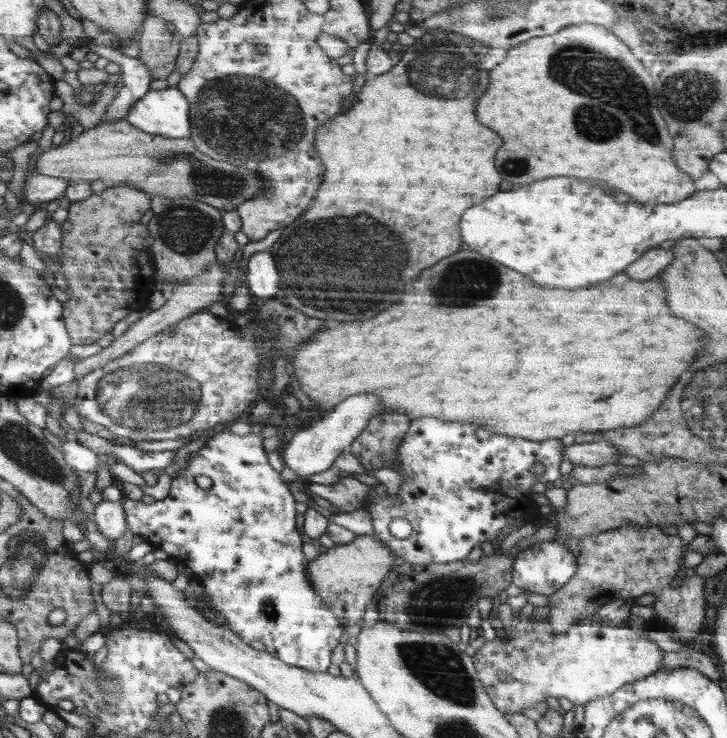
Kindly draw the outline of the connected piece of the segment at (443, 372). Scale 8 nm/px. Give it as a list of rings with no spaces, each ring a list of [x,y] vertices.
[[[466,250],[466,252],[456,252],[456,256],[452,258],[452,256],[448,256],[448,260],[440,260],[440,264],[436,264],[436,268],[428,268],[428,270],[424,270],[414,282],[410,282],[406,288],[404,288],[404,296],[396,302],[396,304],[392,304],[392,308],[388,308],[388,310],[384,310],[384,312],[378,312],[374,318],[370,318],[370,320],[354,320],[354,322],[340,322],[336,328],[324,328],[324,330],[320,330],[320,332],[316,332],[314,336],[312,336],[306,344],[302,343],[302,345],[298,345],[296,347],[296,351],[292,353],[289,360],[287,361],[287,365],[290,367],[290,372],[294,372],[294,376],[296,376],[296,380],[298,380],[298,386],[300,386],[300,390],[316,404],[316,410],[320,412],[320,414],[328,414],[328,412],[332,412],[334,410],[334,406],[336,404],[340,404],[342,400],[346,400],[348,396],[352,396],[352,394],[378,394],[378,400],[380,400],[380,412],[388,412],[388,410],[400,410],[402,414],[406,414],[410,420],[416,420],[418,418],[428,418],[428,416],[434,416],[434,418],[440,418],[440,420],[456,420],[456,422],[470,422],[470,424],[476,424],[476,426],[484,426],[484,428],[488,428],[488,432],[494,432],[496,434],[504,434],[504,436],[514,436],[516,438],[524,438],[526,440],[548,440],[548,439],[561,439],[566,434],[570,434],[570,432],[594,432],[594,434],[598,434],[596,430],[614,430],[614,428],[626,428],[626,426],[632,427],[639,424],[642,424],[652,412],[658,411],[658,404],[664,400],[664,396],[668,394],[668,390],[676,384],[676,380],[680,378],[680,374],[690,366],[690,358],[694,360],[696,358],[696,352],[700,350],[700,340],[702,340],[702,336],[704,336],[704,332],[702,330],[698,330],[696,326],[692,326],[692,324],[688,324],[686,320],[680,320],[680,318],[674,318],[672,314],[670,314],[670,310],[668,310],[668,306],[666,306],[666,294],[662,294],[662,282],[660,282],[660,274],[650,278],[650,280],[632,280],[632,278],[628,278],[626,276],[626,270],[620,272],[616,275],[616,280],[607,280],[608,284],[596,284],[596,288],[580,288],[580,290],[560,290],[560,288],[540,288],[540,286],[532,286],[532,282],[526,278],[526,276],[522,276],[520,272],[514,272],[512,268],[508,268],[506,266],[500,266],[499,263],[496,263],[494,260],[487,259],[484,260],[484,256],[480,256],[478,252],[472,252],[472,250]]]

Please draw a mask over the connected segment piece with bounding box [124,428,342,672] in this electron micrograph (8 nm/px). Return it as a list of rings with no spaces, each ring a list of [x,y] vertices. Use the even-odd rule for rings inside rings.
[[[220,428],[216,431],[216,434],[213,435],[212,439],[209,439],[205,442],[202,448],[200,449],[192,449],[192,453],[189,454],[190,462],[189,466],[184,470],[184,473],[178,478],[174,478],[172,480],[172,489],[170,494],[162,500],[155,501],[152,504],[146,504],[146,502],[142,502],[142,500],[132,500],[128,499],[127,497],[124,497],[124,508],[126,508],[126,512],[128,512],[128,522],[130,525],[130,529],[134,530],[138,536],[141,536],[144,538],[145,541],[148,541],[152,543],[152,546],[155,546],[156,550],[164,550],[168,555],[174,556],[176,558],[184,560],[185,564],[187,565],[187,569],[193,574],[194,577],[199,578],[206,588],[205,597],[204,597],[204,604],[206,606],[203,608],[203,611],[205,613],[208,613],[213,618],[216,618],[219,616],[217,620],[224,619],[224,623],[227,624],[226,628],[230,628],[232,632],[234,632],[236,635],[238,635],[246,644],[249,644],[251,640],[259,640],[266,646],[266,651],[268,651],[270,654],[272,654],[274,657],[278,657],[281,661],[284,661],[285,664],[296,666],[297,668],[307,669],[311,672],[327,672],[328,666],[330,666],[330,654],[332,654],[332,650],[340,644],[340,638],[342,638],[342,623],[338,618],[336,618],[336,615],[330,608],[328,608],[328,604],[316,594],[316,588],[312,588],[312,582],[308,581],[308,570],[304,572],[304,556],[302,556],[302,540],[300,540],[300,534],[298,534],[298,530],[296,530],[296,522],[294,522],[294,518],[296,518],[296,510],[294,510],[294,496],[290,494],[290,490],[288,490],[288,486],[280,480],[280,476],[278,476],[278,472],[268,464],[268,458],[266,458],[266,454],[264,454],[264,450],[262,450],[262,433],[255,434],[255,433],[249,433],[245,436],[239,436],[229,429],[226,428]],[[198,476],[206,476],[212,479],[212,487],[209,489],[204,489],[198,486],[196,483],[196,478]]]

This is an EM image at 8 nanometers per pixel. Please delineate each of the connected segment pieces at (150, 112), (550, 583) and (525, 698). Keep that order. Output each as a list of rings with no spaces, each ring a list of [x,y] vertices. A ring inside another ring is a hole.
[[[179,86],[150,90],[134,104],[126,119],[153,135],[188,138],[194,134],[191,100]]]
[[[554,541],[534,543],[526,550],[518,552],[514,557],[512,566],[514,575],[511,584],[546,596],[553,595],[563,585],[570,582],[579,565],[577,558],[568,550],[568,547]]]
[[[502,603],[498,616],[504,624],[507,637],[497,637],[492,641],[486,641],[481,648],[476,649],[472,660],[478,670],[479,682],[483,685],[487,696],[494,702],[496,709],[503,714],[520,714],[540,702],[545,702],[549,697],[568,699],[574,705],[586,705],[596,698],[612,695],[629,683],[636,680],[648,679],[658,673],[664,658],[664,650],[650,638],[640,636],[636,631],[632,632],[628,625],[610,626],[610,622],[592,622],[582,620],[578,624],[572,624],[564,634],[552,634],[550,622],[547,619],[533,621],[528,610],[517,612],[508,603]]]

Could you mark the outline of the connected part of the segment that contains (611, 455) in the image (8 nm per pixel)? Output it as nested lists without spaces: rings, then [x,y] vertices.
[[[600,438],[593,442],[582,444],[574,443],[562,449],[563,460],[568,460],[575,466],[602,467],[606,464],[614,464],[619,458],[618,452],[610,442]]]

